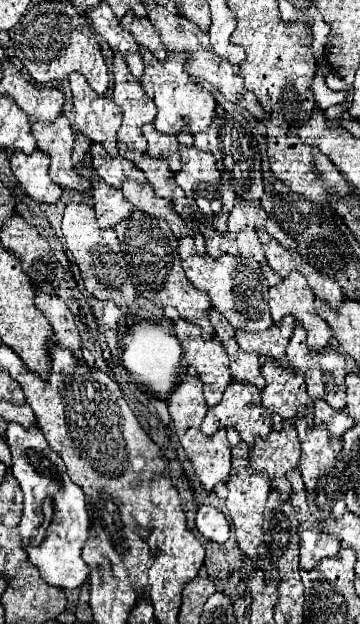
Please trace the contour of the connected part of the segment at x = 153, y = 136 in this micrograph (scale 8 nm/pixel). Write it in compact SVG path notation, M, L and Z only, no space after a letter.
M144 124L142 128L146 140L148 140L148 154L152 158L166 158L172 172L180 170L180 154L178 154L178 138L162 134L154 128L154 124Z

